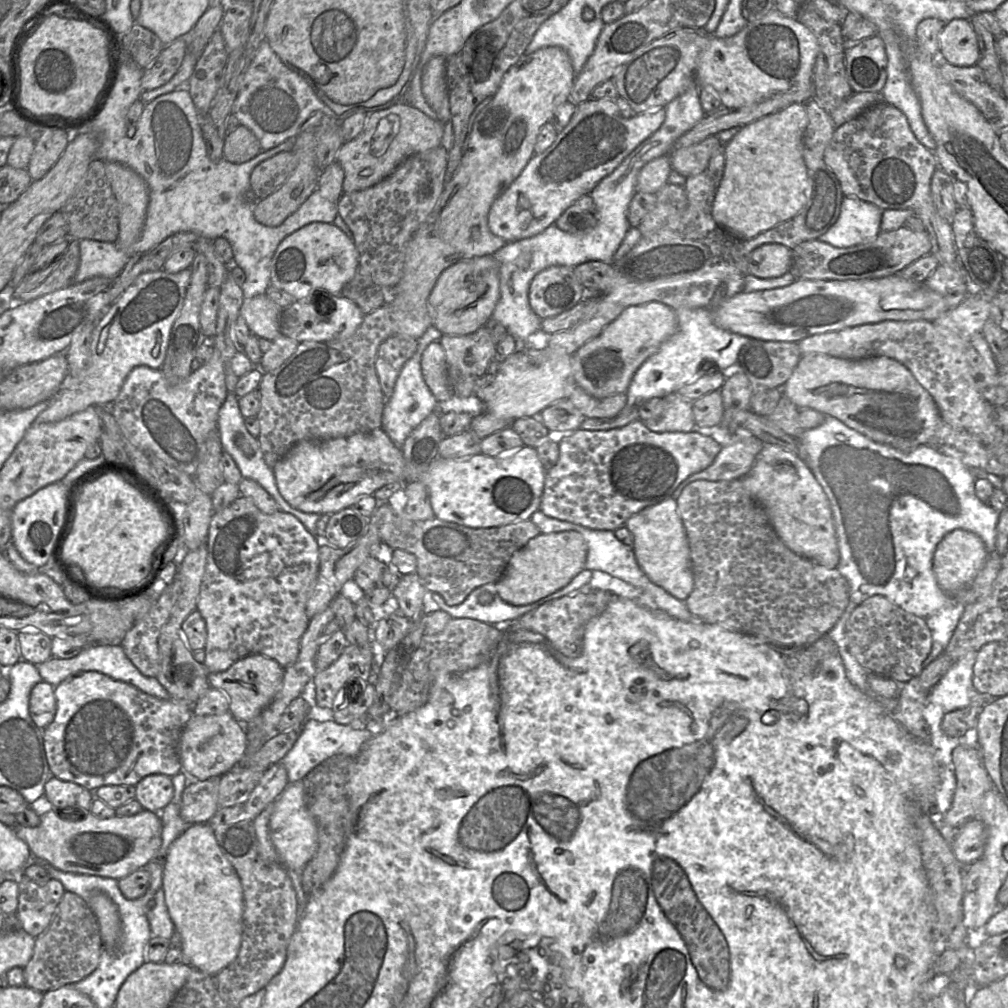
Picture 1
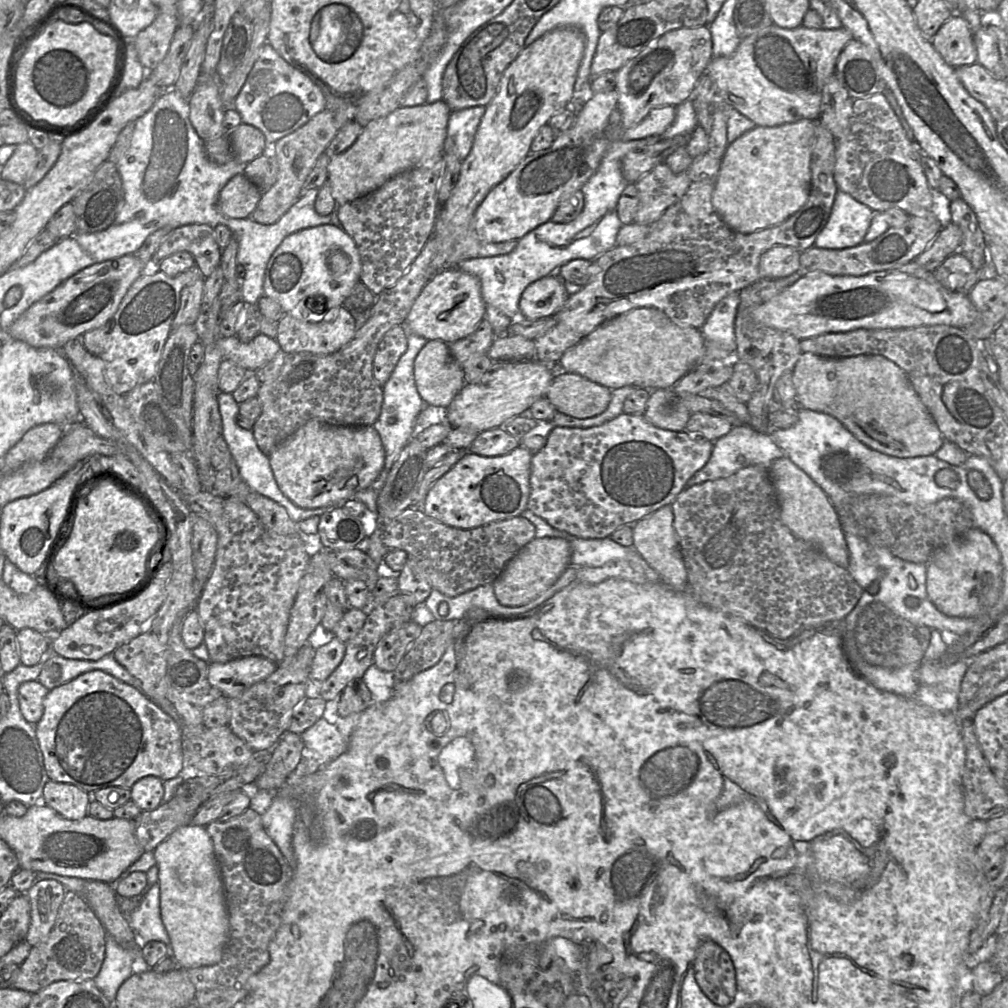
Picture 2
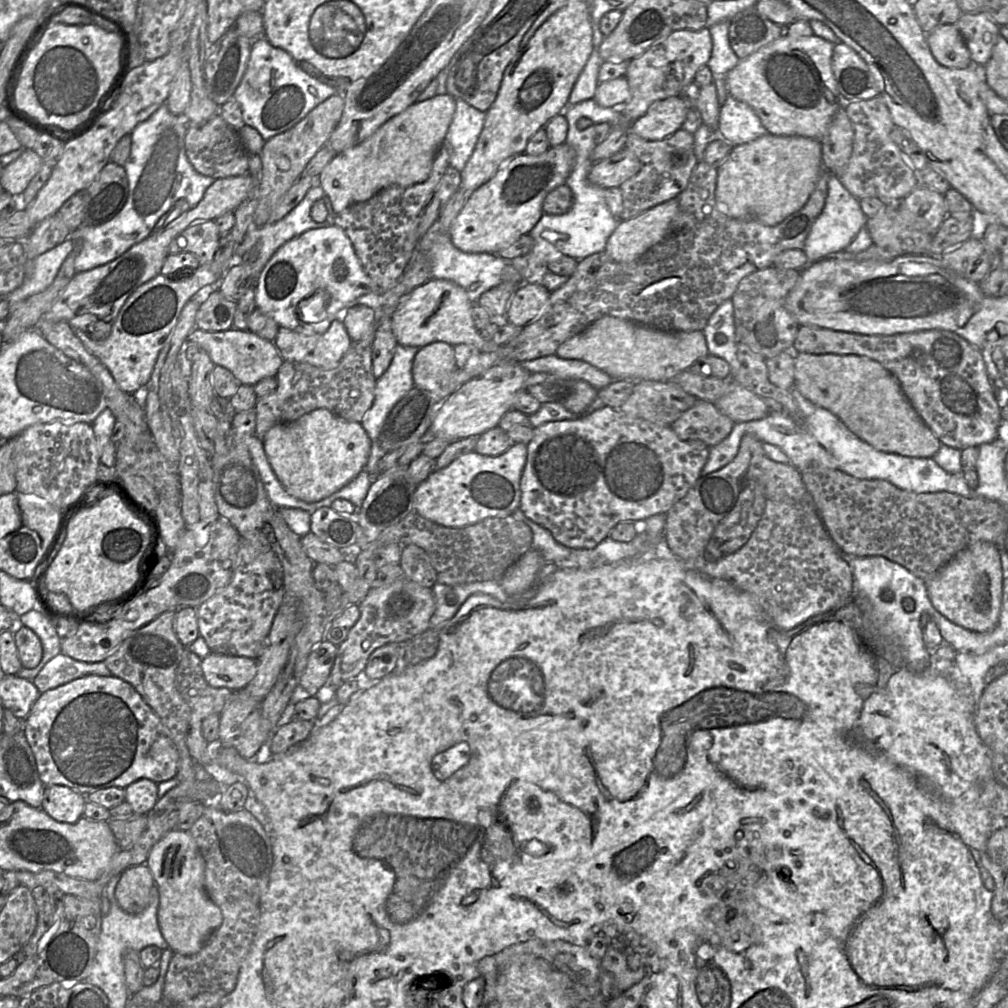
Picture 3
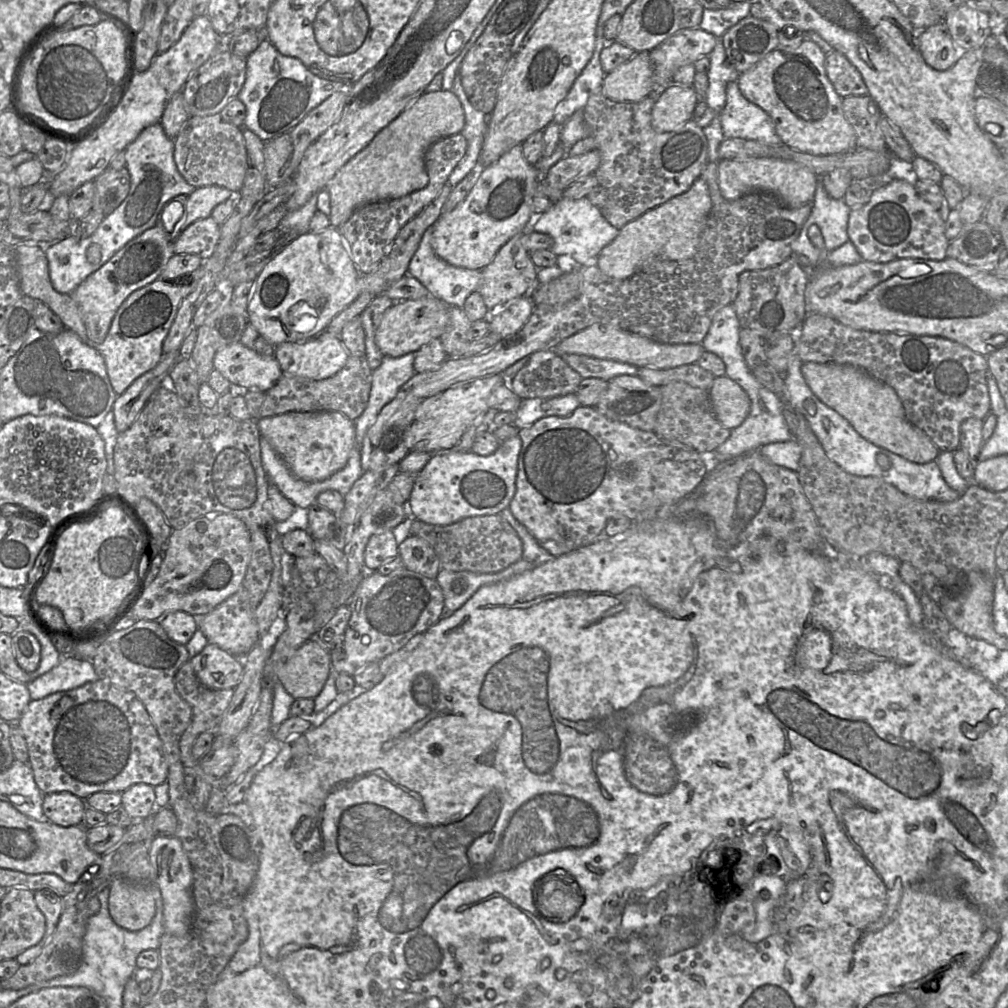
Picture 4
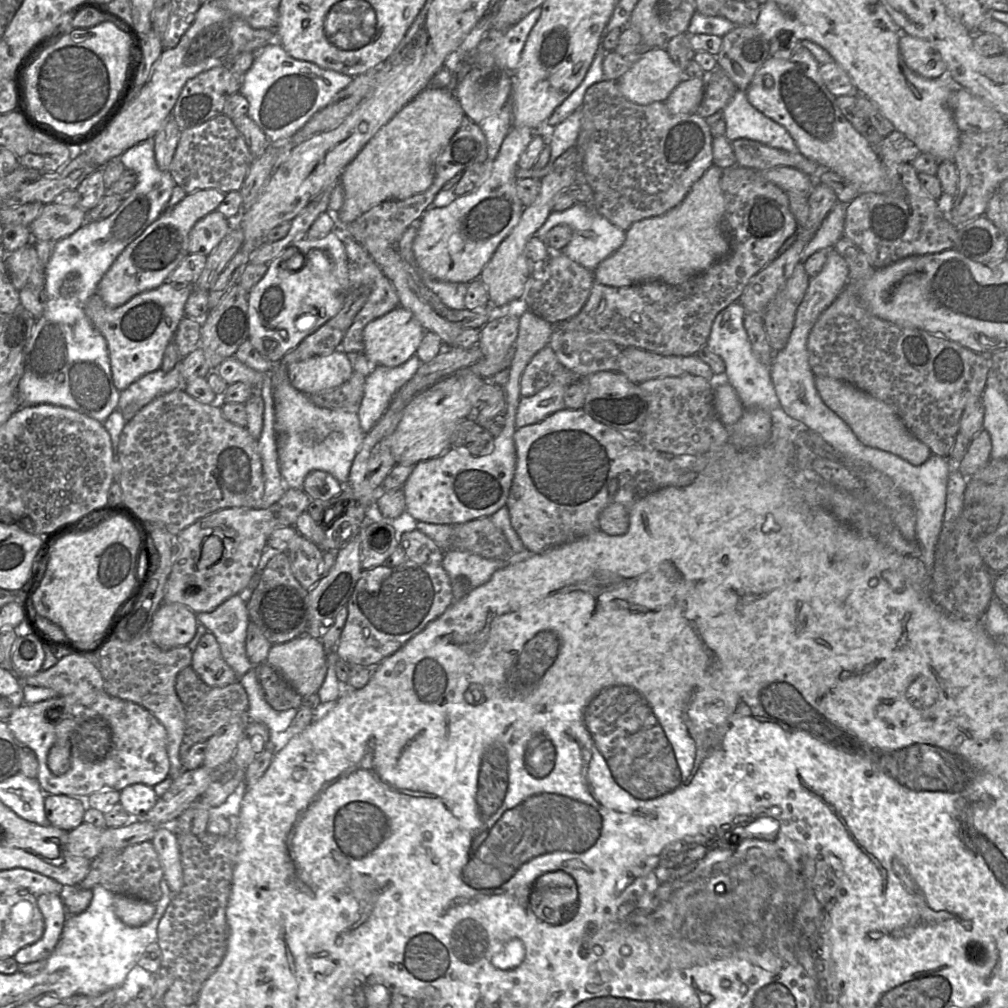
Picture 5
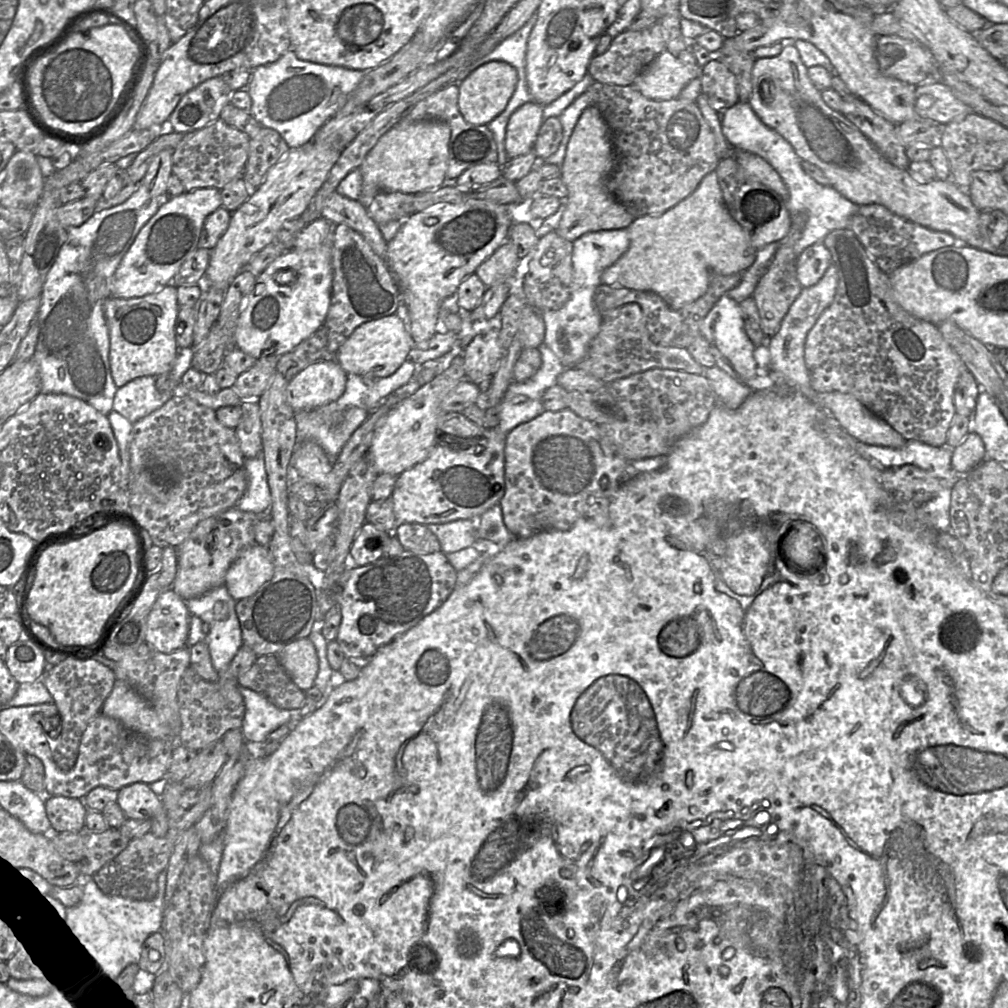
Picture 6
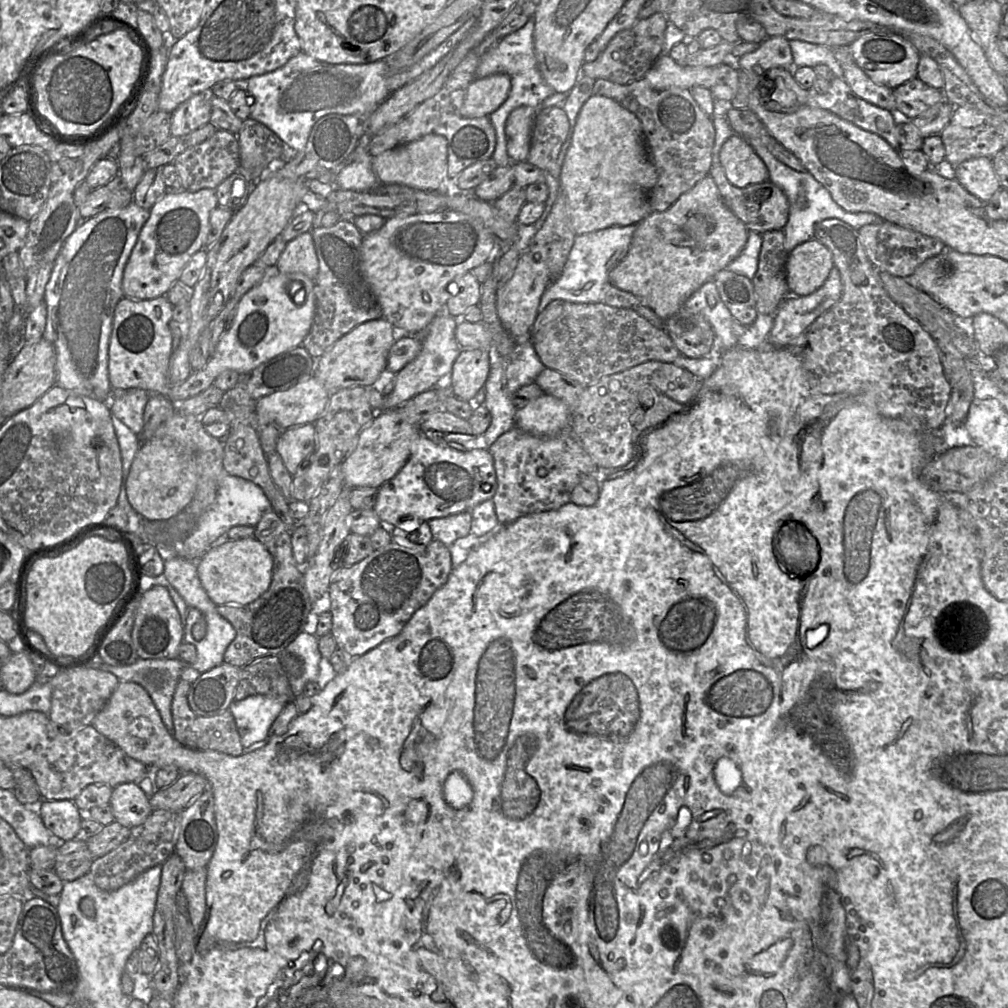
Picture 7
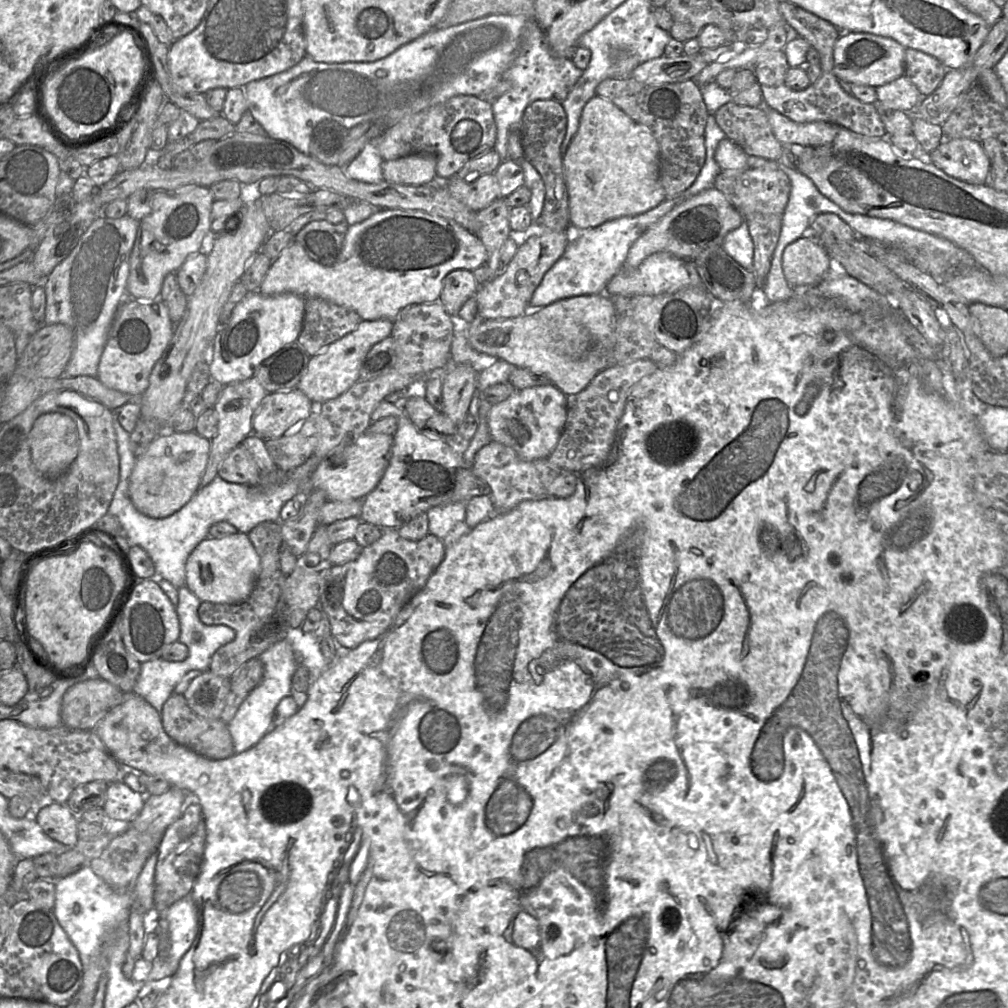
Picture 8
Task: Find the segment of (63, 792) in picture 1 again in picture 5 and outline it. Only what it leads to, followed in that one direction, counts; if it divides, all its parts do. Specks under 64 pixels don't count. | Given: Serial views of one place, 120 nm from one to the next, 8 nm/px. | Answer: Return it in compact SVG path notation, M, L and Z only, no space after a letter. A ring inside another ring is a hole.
M48 794L44 800L44 812L50 825L64 831L72 831L84 819L86 809L74 796Z

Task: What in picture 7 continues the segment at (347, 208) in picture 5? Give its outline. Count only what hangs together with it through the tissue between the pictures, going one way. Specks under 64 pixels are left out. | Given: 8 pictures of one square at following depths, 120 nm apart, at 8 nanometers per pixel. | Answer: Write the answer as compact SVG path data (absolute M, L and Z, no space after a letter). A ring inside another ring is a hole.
M428 134L418 140L372 157L372 167L382 185L404 185L412 189L436 191L447 177L448 143L444 136Z

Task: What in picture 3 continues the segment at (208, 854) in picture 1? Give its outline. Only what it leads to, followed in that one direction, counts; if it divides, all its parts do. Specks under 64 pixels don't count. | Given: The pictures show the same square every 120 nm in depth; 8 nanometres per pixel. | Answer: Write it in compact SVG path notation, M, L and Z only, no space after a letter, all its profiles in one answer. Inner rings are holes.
M178 829L169 831L152 847L146 865L150 869L159 890L158 924L164 939L175 953L182 955L197 953L211 933L221 925L223 915L220 908L206 893L204 887L205 863L190 832Z

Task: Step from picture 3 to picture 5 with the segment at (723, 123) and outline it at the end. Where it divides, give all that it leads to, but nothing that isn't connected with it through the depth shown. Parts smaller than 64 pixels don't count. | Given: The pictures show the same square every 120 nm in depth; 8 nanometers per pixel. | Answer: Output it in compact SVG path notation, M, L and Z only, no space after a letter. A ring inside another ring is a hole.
M736 90L722 110L722 118L726 123L725 136L730 142L746 138L771 148L799 152L787 130L753 107L742 90Z

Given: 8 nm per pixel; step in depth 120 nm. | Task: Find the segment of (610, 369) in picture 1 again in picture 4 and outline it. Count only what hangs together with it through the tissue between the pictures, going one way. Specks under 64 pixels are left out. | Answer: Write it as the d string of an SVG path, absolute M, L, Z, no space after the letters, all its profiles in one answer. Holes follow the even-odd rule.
M601 323L593 324L565 339L554 350L558 354L580 354L599 359L619 361L631 364L637 368L651 367L658 369L672 369L695 364L705 351L701 343L662 344Z

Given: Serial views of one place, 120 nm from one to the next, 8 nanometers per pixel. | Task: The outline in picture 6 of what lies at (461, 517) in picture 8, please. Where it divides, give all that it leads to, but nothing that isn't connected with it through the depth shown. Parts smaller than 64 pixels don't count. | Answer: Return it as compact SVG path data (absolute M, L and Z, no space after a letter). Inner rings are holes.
M463 519L443 524L428 524L427 528L437 537L445 554L471 547L479 538L476 520Z

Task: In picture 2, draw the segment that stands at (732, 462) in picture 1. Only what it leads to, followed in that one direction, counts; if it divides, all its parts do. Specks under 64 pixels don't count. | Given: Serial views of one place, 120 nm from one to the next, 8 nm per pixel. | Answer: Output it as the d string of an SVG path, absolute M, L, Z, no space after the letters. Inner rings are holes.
M749 425L734 426L726 435L713 442L708 462L686 482L684 489L708 480L729 477L747 466L759 465L768 469L775 459L784 455L769 433L758 432Z

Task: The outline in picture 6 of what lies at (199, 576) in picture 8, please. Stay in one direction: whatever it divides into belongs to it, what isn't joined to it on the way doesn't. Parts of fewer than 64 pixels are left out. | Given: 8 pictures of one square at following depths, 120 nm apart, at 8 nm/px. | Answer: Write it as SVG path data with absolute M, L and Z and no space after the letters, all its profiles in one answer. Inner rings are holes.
M257 544L246 548L226 572L224 586L233 599L239 601L254 593L273 576L274 566L267 547Z

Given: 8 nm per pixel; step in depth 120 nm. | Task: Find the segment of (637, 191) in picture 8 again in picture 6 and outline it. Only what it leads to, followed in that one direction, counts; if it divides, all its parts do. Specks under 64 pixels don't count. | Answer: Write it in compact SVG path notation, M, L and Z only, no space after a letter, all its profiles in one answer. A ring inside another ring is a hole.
M590 105L581 113L570 140L560 169L560 176L567 187L565 210L555 229L556 233L573 242L588 232L626 229L635 219L606 190L604 179L613 161L610 129L597 107Z

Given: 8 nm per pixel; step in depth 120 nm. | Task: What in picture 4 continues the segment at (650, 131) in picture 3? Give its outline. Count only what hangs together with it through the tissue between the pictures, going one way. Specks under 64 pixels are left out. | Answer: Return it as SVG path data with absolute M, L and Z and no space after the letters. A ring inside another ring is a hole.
M671 83L655 97L651 124L658 133L672 132L693 119L698 96L693 86Z

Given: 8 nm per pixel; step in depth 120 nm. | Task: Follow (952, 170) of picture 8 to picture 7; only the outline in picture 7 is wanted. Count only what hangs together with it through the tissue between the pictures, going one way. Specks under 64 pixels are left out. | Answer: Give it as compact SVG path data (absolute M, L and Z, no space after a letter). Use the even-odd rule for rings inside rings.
M978 157L966 160L955 167L957 181L971 194L988 202L1001 188L992 159Z

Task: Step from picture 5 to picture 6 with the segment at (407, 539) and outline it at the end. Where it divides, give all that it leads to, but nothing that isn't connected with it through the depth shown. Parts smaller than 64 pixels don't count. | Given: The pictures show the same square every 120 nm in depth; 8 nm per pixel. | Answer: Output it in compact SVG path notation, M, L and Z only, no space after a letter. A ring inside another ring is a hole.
M400 523L393 531L405 550L417 554L431 554L441 550L437 537L419 523Z

